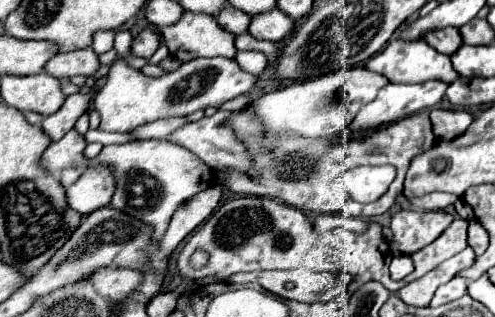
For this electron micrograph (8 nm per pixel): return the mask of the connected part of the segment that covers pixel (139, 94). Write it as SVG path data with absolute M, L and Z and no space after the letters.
M118 31L114 39L114 49L118 51L120 59L110 67L106 75L106 83L94 97L94 109L100 113L100 129L102 131L134 131L140 125L176 117L176 115L190 115L198 109L206 107L220 107L226 101L246 93L256 83L256 77L242 71L234 59L226 57L206 57L206 59L192 59L182 63L180 69L172 73L164 73L160 77L146 77L142 71L130 67L126 59L130 57L132 35L130 31Z

